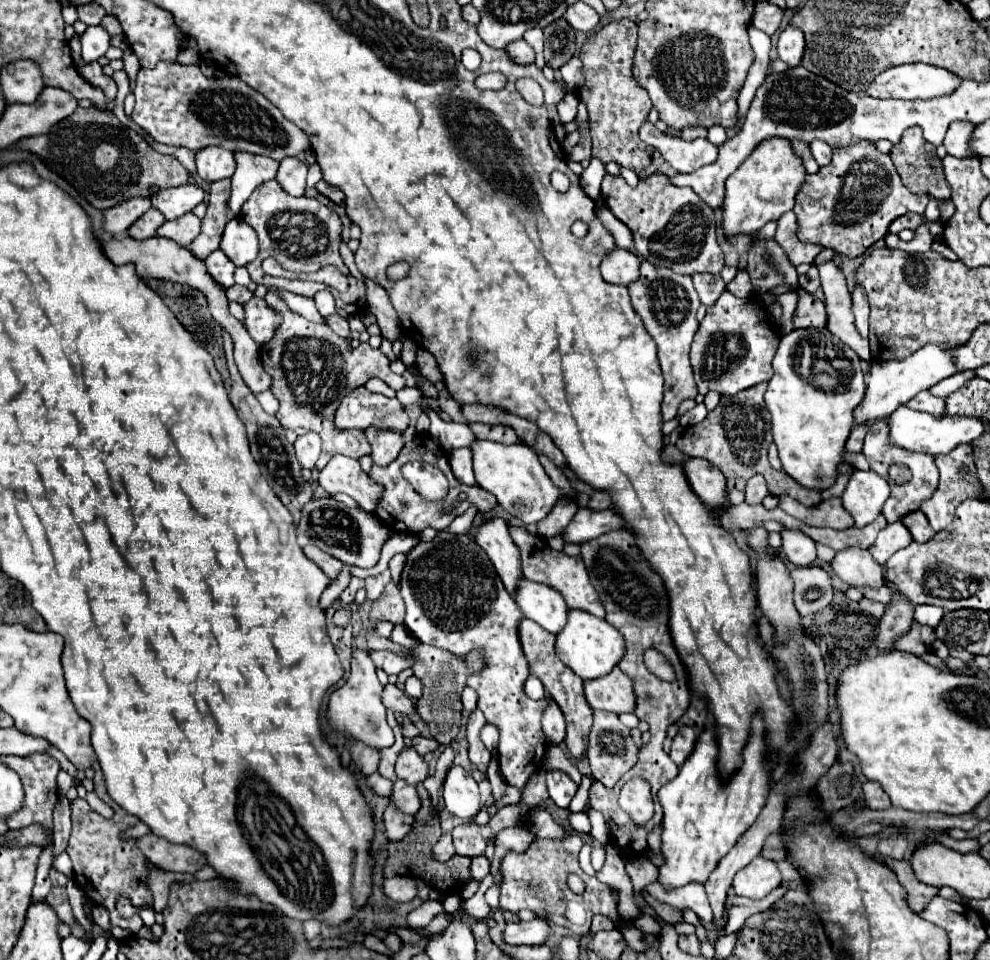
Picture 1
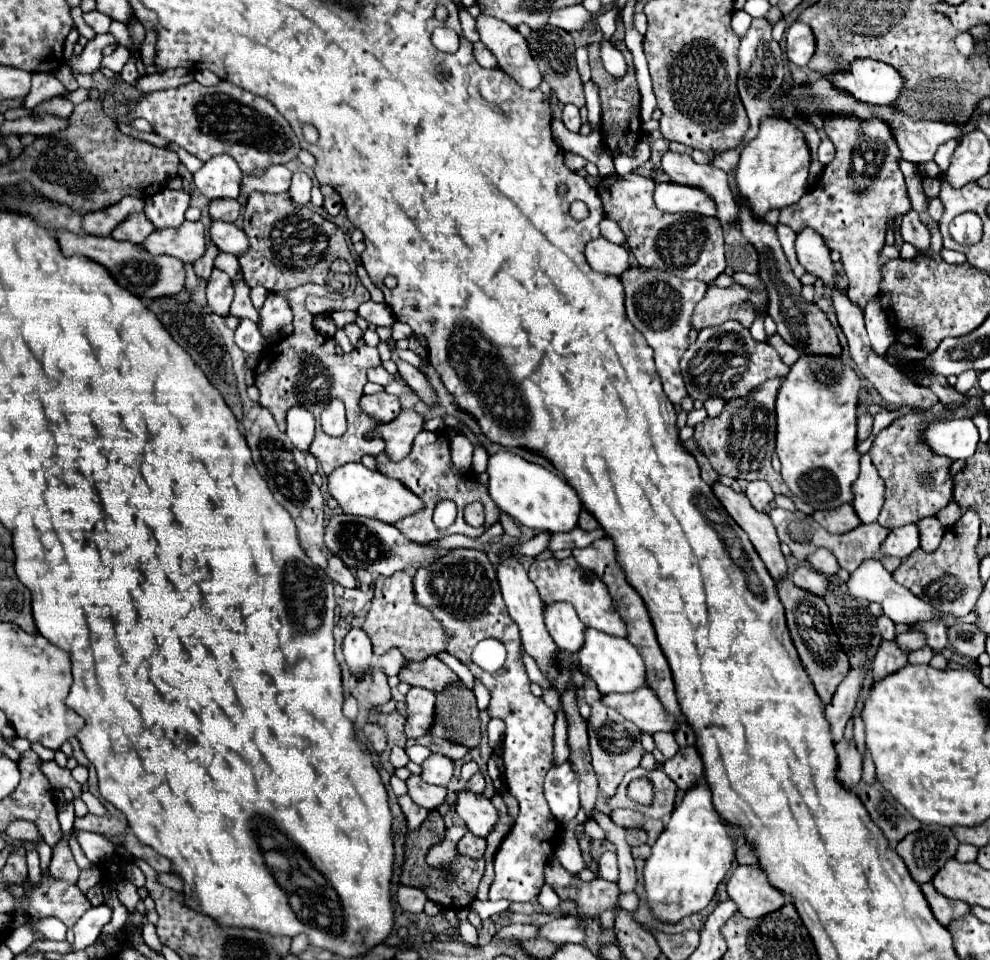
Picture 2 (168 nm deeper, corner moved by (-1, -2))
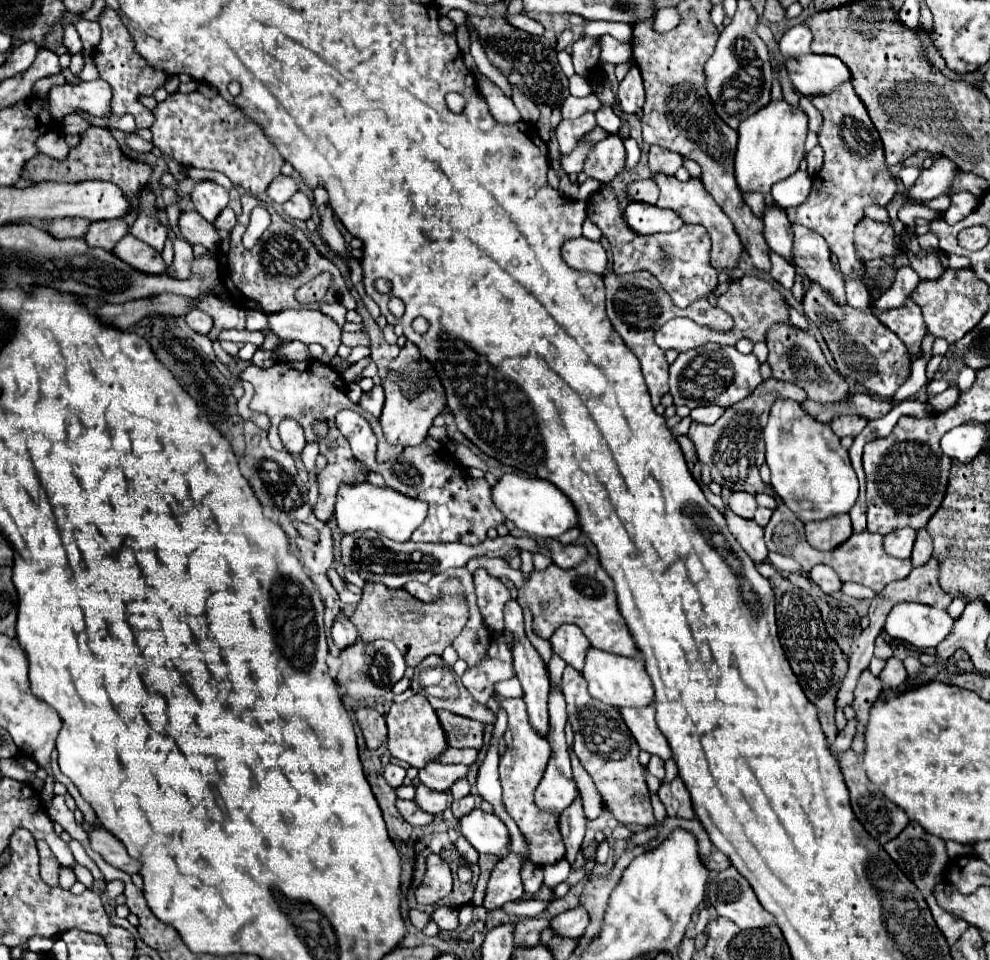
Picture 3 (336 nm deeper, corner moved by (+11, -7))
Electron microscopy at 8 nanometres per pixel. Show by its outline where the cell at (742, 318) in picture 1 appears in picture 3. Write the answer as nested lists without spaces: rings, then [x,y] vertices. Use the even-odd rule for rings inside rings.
[[[705,343],[699,349],[681,353],[669,367],[669,393],[673,395],[675,405],[687,405],[689,409],[705,405],[729,407],[749,397],[761,381],[757,357],[753,353],[743,355],[733,345],[727,347],[719,343]]]

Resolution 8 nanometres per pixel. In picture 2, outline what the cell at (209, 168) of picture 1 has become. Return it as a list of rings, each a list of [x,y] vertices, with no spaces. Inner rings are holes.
[[[213,156],[195,172],[195,186],[209,200],[239,198],[241,178],[243,174],[231,156]]]

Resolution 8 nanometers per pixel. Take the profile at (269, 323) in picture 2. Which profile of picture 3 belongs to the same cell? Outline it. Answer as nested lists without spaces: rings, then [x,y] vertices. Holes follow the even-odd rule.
[[[311,309],[285,310],[283,313],[271,313],[269,327],[281,337],[281,339],[297,339],[303,343],[319,343],[325,347],[325,354],[317,361],[328,364],[333,355],[337,353],[341,341],[341,329],[337,323],[323,315],[321,311]]]

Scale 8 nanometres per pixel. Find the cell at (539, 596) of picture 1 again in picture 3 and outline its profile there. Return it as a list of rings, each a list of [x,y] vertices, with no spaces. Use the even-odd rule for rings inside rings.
[[[559,625],[559,629],[551,635],[549,639],[553,651],[571,667],[577,671],[583,669],[585,661],[585,651],[591,647],[587,637],[581,633],[579,627],[575,625]]]

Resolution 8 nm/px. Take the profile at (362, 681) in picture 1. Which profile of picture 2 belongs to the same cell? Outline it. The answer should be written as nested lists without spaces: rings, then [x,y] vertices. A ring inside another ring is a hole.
[[[351,628],[343,640],[343,654],[355,678],[359,678],[371,666],[371,640],[361,628]]]

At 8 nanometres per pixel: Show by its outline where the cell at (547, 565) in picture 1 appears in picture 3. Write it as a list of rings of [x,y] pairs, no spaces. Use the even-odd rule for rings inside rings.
[[[595,555],[587,557],[581,565],[567,569],[567,571],[557,567],[555,563],[551,563],[543,571],[531,571],[529,573],[531,577],[525,575],[521,569],[511,569],[511,565],[503,558],[482,556],[475,557],[467,563],[467,569],[471,569],[471,571],[475,571],[479,567],[487,569],[491,575],[505,575],[515,583],[517,601],[521,607],[527,607],[531,611],[533,631],[539,637],[549,639],[561,623],[573,623],[583,631],[583,635],[589,639],[589,643],[597,649],[617,653],[617,655],[625,655],[625,657],[639,655],[639,651],[631,639],[631,633],[627,631],[627,623],[617,609],[617,597],[615,597],[613,581],[603,571],[603,567],[599,565]]]

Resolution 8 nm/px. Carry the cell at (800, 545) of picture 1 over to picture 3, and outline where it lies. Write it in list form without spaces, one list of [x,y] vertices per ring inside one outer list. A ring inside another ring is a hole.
[[[815,565],[815,567],[811,569],[809,577],[811,577],[811,581],[817,583],[817,585],[821,587],[821,591],[825,591],[825,593],[835,593],[835,591],[839,591],[839,587],[841,587],[841,581],[839,581],[837,573],[835,573],[829,565]]]

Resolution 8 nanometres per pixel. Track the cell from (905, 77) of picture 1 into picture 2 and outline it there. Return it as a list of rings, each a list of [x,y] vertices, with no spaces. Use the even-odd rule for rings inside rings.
[[[857,58],[847,70],[823,76],[831,82],[833,88],[855,96],[867,104],[893,104],[903,90],[903,78],[891,66],[871,60]]]

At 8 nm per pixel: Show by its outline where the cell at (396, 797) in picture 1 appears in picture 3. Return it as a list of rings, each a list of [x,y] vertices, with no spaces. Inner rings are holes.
[[[419,785],[419,787],[417,787],[415,803],[417,803],[423,811],[433,813],[433,815],[437,815],[437,813],[441,813],[441,811],[445,811],[445,809],[449,807],[449,799],[447,799],[445,793],[433,791],[433,789],[425,787],[425,785]]]

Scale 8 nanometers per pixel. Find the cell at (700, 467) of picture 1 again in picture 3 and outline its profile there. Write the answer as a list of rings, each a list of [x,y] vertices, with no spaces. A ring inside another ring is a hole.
[[[725,507],[725,519],[727,519],[729,531],[735,535],[739,545],[753,559],[753,563],[763,563],[767,559],[767,547],[763,541],[763,527],[757,525],[753,519],[743,519],[735,513],[731,513],[729,507]]]

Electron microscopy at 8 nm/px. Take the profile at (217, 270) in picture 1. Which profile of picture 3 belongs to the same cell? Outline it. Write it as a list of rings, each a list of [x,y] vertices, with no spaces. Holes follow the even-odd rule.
[[[199,309],[189,311],[189,313],[185,315],[185,319],[187,319],[187,325],[189,325],[191,329],[195,329],[197,333],[209,333],[211,327],[213,327],[211,315],[207,315],[207,313],[199,311]]]

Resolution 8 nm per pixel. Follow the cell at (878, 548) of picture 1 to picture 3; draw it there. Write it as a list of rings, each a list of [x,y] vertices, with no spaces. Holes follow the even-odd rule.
[[[911,527],[893,531],[889,535],[885,535],[883,539],[883,549],[887,549],[887,555],[897,557],[897,559],[909,559],[911,549],[913,549],[913,541],[915,541],[917,531]]]

